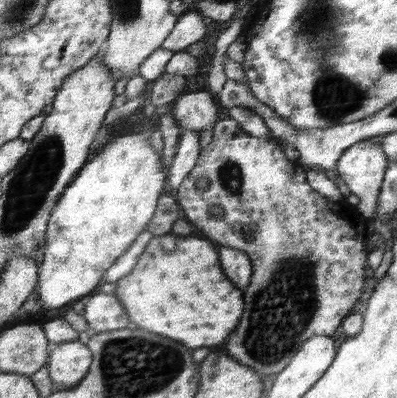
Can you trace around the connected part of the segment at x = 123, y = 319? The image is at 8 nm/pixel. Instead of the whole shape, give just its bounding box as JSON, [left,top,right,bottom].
[85,293,130,333]

